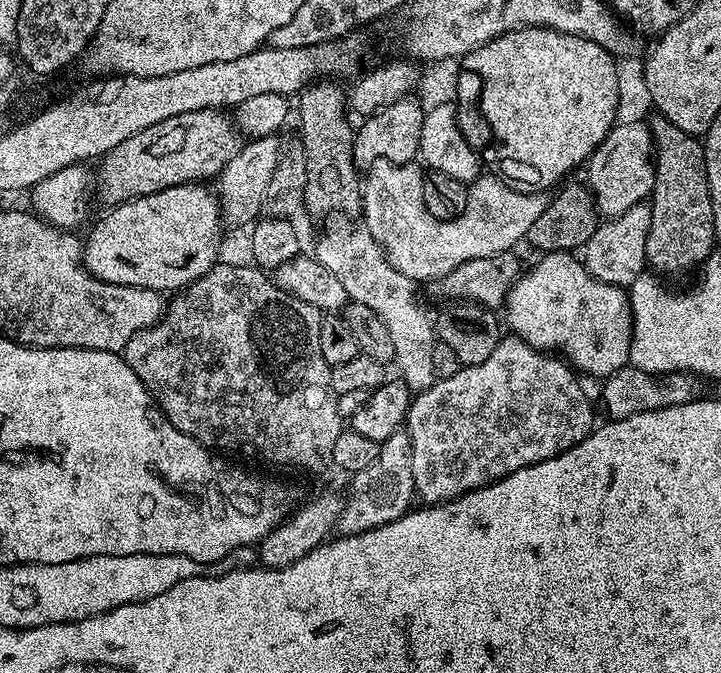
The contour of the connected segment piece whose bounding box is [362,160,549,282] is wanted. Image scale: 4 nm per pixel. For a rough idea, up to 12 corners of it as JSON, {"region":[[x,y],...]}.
{"region":[[375,160],[363,227],[394,270],[436,282],[515,249],[543,191],[481,174],[428,215],[419,163]]}

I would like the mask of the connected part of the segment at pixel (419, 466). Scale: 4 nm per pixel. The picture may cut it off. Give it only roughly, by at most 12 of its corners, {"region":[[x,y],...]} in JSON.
{"region":[[505,335],[406,410],[416,496],[447,504],[578,446],[563,359]]}

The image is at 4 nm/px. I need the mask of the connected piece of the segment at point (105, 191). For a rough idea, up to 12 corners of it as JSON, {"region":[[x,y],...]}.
{"region":[[215,108],[166,118],[99,161],[115,206],[219,177],[237,131]]}

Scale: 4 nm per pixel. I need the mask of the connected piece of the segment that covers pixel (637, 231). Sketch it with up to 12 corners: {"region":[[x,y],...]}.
{"region":[[652,205],[597,223],[582,263],[629,286],[646,272]]}

